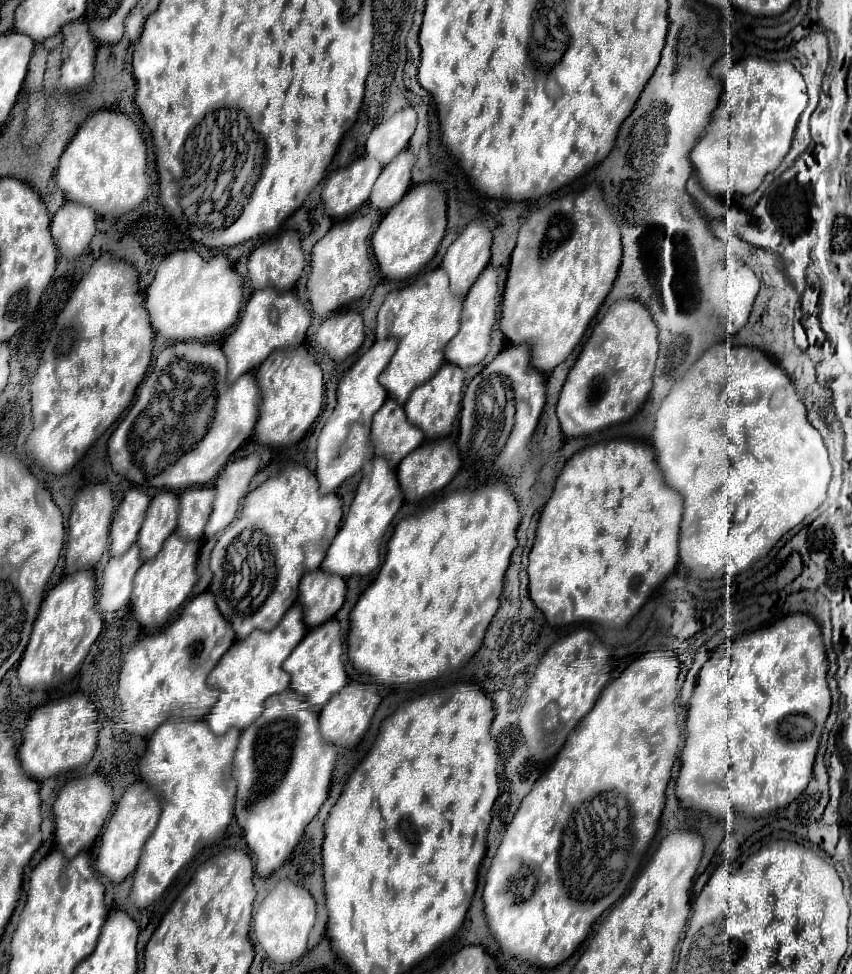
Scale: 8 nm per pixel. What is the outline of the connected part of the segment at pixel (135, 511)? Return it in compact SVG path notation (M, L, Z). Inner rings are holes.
M130 488L126 492L110 526L110 540L112 540L110 554L112 556L124 554L136 542L140 526L146 518L148 504L150 504L150 498L142 490Z

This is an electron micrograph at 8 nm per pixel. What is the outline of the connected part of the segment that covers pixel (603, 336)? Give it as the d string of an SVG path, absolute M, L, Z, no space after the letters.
M638 300L614 302L596 324L560 392L556 414L564 436L586 436L610 424L630 420L648 398L656 356L658 328L648 308Z

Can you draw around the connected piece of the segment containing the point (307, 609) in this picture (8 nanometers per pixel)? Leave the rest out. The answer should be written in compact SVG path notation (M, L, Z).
M322 570L306 572L300 580L298 604L304 610L304 624L316 628L332 618L344 604L346 582L340 576Z

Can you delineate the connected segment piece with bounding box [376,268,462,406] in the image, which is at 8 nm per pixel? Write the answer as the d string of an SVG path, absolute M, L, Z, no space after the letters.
M442 268L426 272L414 284L390 292L380 306L378 312L378 328L376 338L384 340L386 336L398 338L398 350L392 356L390 364L380 374L380 384L386 388L390 398L396 398L400 406L408 400L408 394L436 374L436 370L444 364L444 346L456 336L460 326L462 298L450 294L448 276Z

